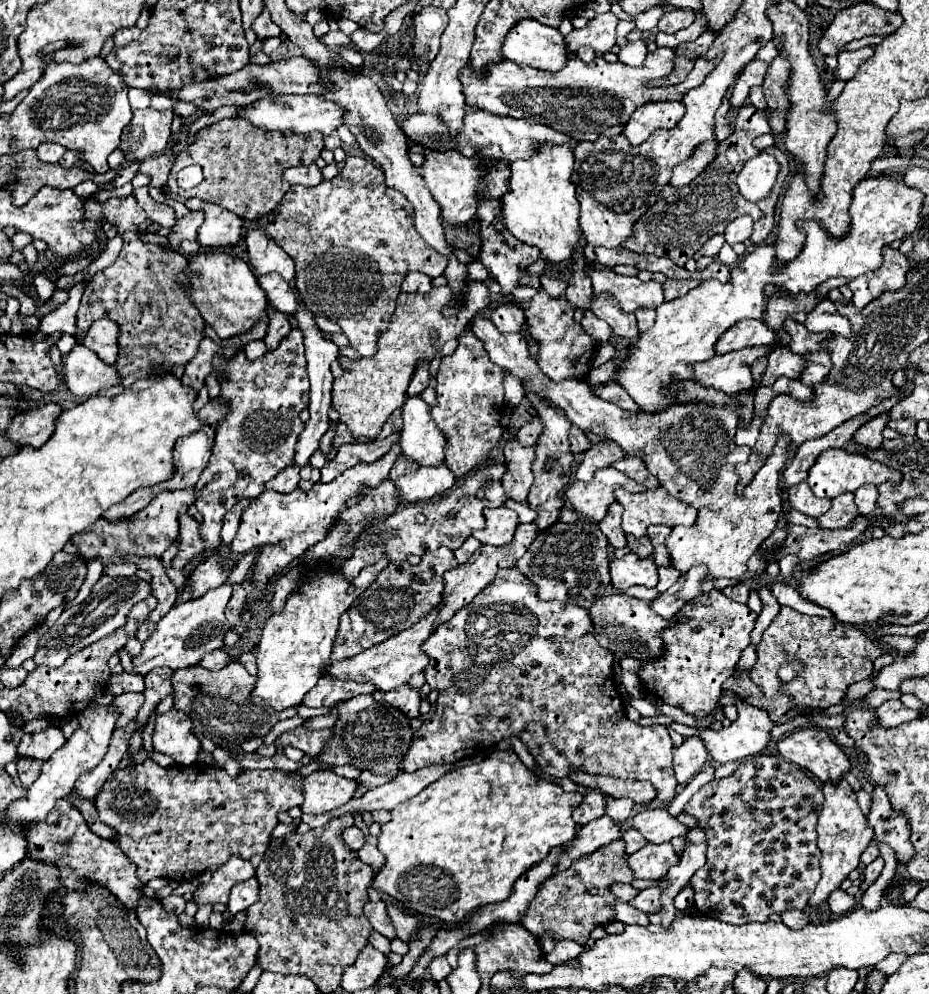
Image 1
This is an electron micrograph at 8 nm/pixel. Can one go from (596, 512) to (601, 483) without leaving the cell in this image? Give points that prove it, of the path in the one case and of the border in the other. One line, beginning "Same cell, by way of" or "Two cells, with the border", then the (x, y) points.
Same cell, by way of (594, 497)

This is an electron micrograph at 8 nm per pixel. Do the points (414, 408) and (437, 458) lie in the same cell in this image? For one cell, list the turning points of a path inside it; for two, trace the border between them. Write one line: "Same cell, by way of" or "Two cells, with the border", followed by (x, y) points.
Same cell, by way of (428, 444)

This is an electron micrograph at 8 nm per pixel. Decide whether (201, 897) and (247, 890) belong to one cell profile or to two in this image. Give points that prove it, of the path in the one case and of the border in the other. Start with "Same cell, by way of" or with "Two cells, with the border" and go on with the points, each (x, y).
Two cells, with the border (226, 904), (228, 903), (231, 889), (237, 883), (240, 883), (241, 881), (246, 881), (247, 879), (250, 879), (251, 877), (255, 876)

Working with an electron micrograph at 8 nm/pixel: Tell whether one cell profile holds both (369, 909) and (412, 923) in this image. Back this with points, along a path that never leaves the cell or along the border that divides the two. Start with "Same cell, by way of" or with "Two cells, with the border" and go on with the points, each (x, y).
Two cells, with the border (387, 903), (387, 915), (389, 915), (389, 917), (391, 918), (391, 923), (393, 924), (396, 933), (396, 938)

